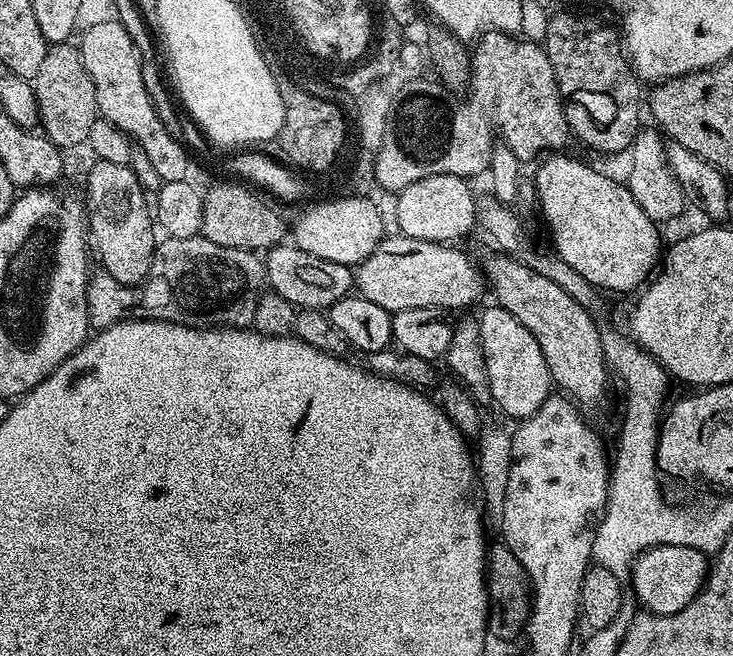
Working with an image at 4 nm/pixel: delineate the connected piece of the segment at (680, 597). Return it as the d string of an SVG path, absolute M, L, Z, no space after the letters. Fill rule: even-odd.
M654 546L636 557L636 561L632 564L630 592L631 595L632 592L636 595L637 602L641 604L639 607L645 612L651 612L654 616L678 614L678 610L686 610L686 606L690 606L690 602L694 602L697 594L704 589L704 581L708 579L709 571L709 557L690 546Z

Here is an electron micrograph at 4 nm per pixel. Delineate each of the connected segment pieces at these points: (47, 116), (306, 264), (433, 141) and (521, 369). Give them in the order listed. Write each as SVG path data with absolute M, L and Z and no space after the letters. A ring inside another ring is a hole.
M69 41L49 45L38 74L33 76L32 81L38 102L39 123L45 136L59 148L83 145L100 115L97 110L94 82L91 81L89 71L82 62L79 47Z
M281 242L267 249L263 262L267 287L286 298L286 302L290 302L297 309L326 310L334 302L349 295L354 288L354 272L349 265L326 262L326 258L306 254L306 250L296 247L292 242Z
M496 30L483 33L474 46L476 48L473 47L472 50L470 85L471 92L474 92L470 92L464 99L457 98L436 78L416 78L413 84L405 88L397 105L396 120L393 120L386 147L380 156L380 179L376 183L381 189L397 194L411 183L430 178L431 175L483 177L492 157L492 129L495 126L504 139L501 141L522 162L532 159L535 161L553 150L567 149L564 147L570 141L570 122L564 113L564 101L560 98L558 82L554 78L554 66L550 66L550 58L543 47L535 40Z
M491 306L484 313L479 313L480 337L482 338L482 354L486 358L486 374L488 375L488 385L492 395L491 403L497 404L508 416L513 416L513 421L525 420L528 416L533 416L546 402L553 391L552 375L546 366L546 358L542 358L542 349L538 346L538 341L534 339L534 334L514 318L505 308Z

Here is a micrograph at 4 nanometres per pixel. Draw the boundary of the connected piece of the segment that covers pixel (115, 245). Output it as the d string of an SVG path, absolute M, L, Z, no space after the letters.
M96 160L93 165L88 172L86 219L90 225L90 240L95 255L96 252L100 255L99 267L108 272L110 278L118 278L118 282L143 285L158 243L149 197L128 164Z

